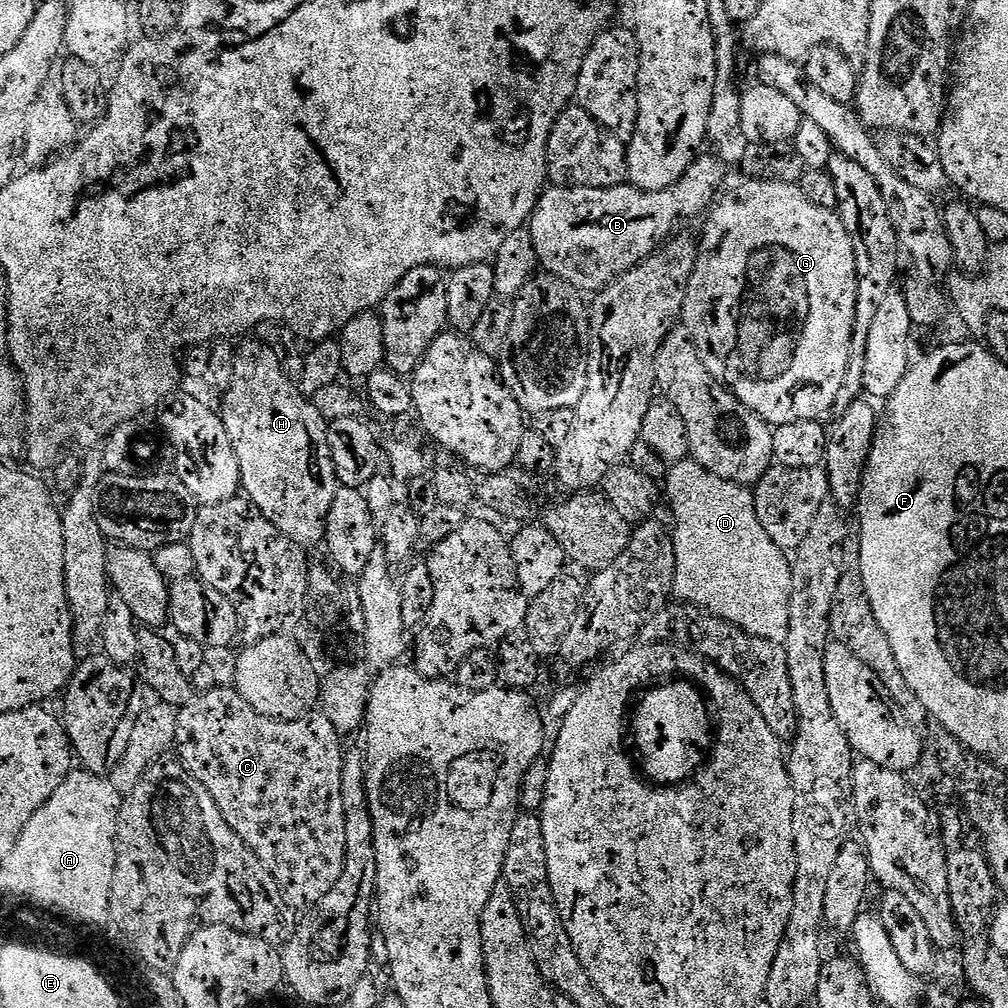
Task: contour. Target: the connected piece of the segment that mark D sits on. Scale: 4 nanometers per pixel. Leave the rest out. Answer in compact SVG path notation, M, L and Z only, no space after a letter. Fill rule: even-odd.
M689 458L671 465L664 480L666 498L669 498L673 512L677 515L679 541L696 540L700 536L700 545L693 550L692 556L683 557L682 564L693 568L700 575L700 581L688 588L690 602L712 615L738 625L744 632L754 637L770 641L788 634L786 620L790 606L793 574L791 559L780 547L775 546L766 530L758 520L753 491L745 485L730 482L710 474L701 464Z

